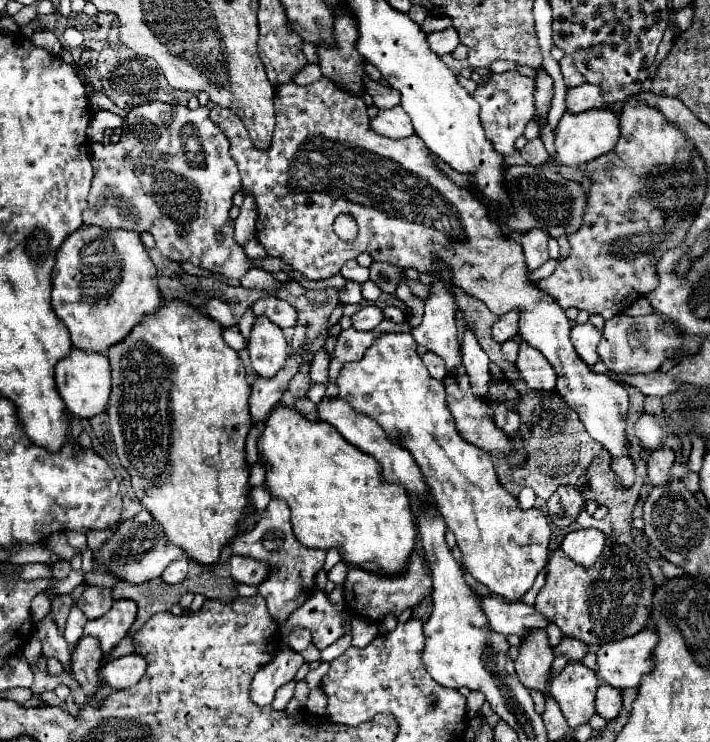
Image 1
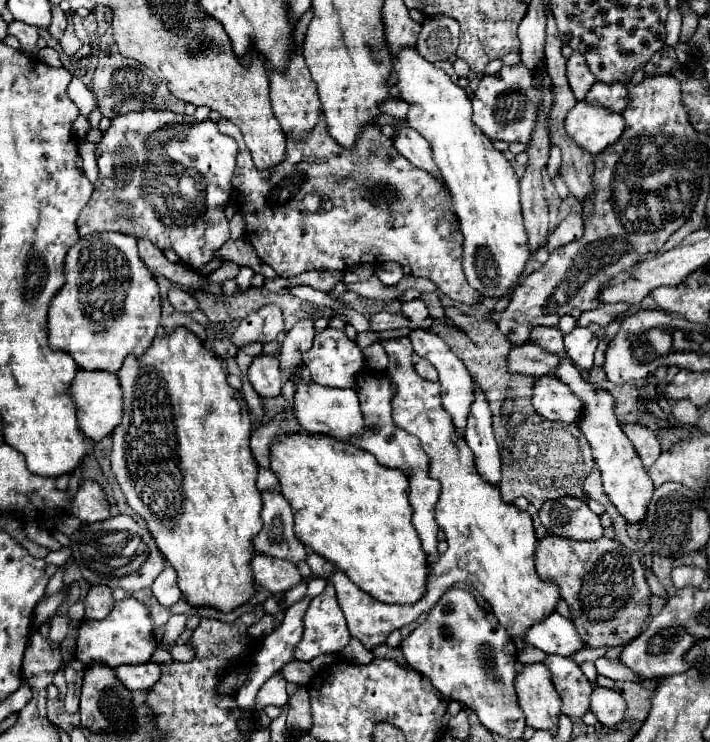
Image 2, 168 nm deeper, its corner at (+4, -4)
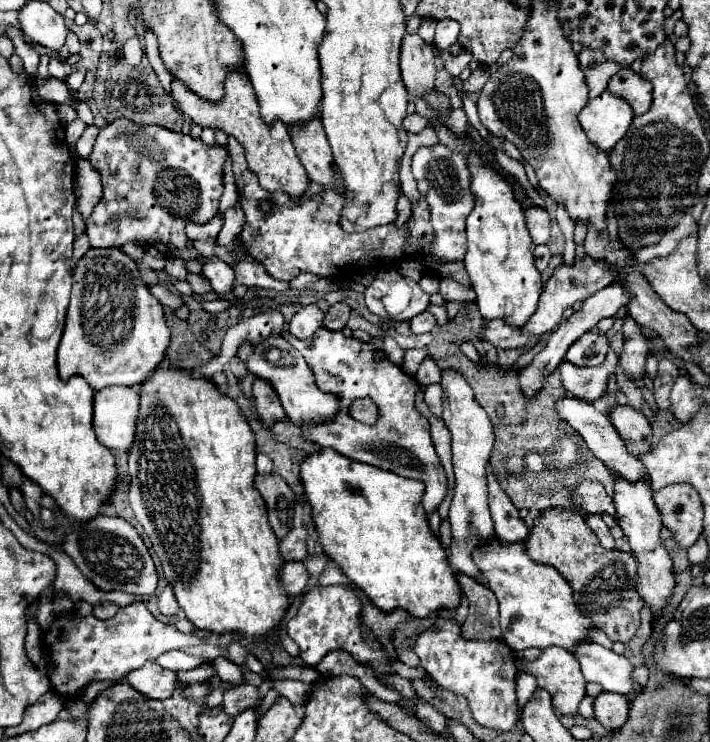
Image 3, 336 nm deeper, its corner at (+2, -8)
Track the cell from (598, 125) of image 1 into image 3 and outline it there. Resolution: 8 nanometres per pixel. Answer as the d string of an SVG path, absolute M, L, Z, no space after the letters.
M603 92L589 100L589 104L579 112L583 130L601 150L611 150L627 134L631 120L633 110L629 102L611 92Z

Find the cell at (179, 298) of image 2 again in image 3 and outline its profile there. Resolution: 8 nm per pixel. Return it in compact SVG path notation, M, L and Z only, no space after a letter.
M153 284L153 286L149 286L149 292L165 306L165 308L171 308L171 310L175 310L175 308L179 308L179 306L183 306L183 302L181 302L181 298L179 296L175 296L173 292L169 292L165 286L161 286L161 284Z

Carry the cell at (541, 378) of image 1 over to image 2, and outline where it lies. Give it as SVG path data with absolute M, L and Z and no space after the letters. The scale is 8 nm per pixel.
M555 376L535 378L531 402L535 410L549 420L577 422L581 416L581 400Z

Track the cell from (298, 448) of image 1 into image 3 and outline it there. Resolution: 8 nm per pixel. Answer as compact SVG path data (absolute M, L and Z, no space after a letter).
M331 448L309 456L301 464L301 480L325 554L339 564L353 586L363 590L379 610L407 610L413 618L425 618L437 610L459 608L463 592L457 582L457 572L447 560L445 548L429 528L427 512L421 504L421 496L425 492L423 482L349 460Z

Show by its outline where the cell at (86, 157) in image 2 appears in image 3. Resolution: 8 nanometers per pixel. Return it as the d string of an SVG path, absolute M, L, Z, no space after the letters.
M87 160L75 162L75 186L73 194L77 198L77 210L87 220L101 200L99 172L95 172Z

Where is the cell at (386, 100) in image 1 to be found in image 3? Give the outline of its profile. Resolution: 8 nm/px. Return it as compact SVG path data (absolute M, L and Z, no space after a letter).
M411 114L411 116L407 116L407 118L403 120L403 126L405 126L407 132L419 134L419 132L427 126L427 120L425 120L423 116L419 116L419 114Z

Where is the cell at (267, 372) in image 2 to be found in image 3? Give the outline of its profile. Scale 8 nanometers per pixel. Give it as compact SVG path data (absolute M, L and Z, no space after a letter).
M263 380L253 382L253 400L257 410L257 420L265 428L271 428L279 420L287 420L287 414L283 412L283 406L279 404L279 398L275 396L275 390L271 388L269 382Z

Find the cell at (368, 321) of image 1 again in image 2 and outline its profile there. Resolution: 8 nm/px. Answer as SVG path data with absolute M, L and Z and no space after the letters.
M379 312L369 318L369 326L375 332L381 330L393 330L393 328L405 328L409 322L403 314L389 314L389 312Z

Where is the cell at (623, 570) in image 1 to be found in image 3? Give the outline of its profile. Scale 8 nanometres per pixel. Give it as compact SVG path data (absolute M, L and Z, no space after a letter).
M551 508L551 512L541 512L525 540L525 552L535 562L553 566L571 584L579 610L613 642L627 644L635 636L639 612L643 608L643 600L635 592L637 560L629 552L605 550L591 528L587 528L581 512L573 512L571 508Z

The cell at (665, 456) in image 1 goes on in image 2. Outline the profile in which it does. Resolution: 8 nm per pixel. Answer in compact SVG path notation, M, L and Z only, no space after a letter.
M621 424L621 428L627 434L627 438L633 442L633 446L643 462L643 468L649 470L653 466L653 462L657 460L657 456L661 454L659 440L655 438L655 434L649 428L639 426L639 424Z

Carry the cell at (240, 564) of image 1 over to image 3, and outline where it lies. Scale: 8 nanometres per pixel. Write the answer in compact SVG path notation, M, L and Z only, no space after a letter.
M287 562L279 570L279 582L287 594L301 594L307 588L309 572L303 562Z

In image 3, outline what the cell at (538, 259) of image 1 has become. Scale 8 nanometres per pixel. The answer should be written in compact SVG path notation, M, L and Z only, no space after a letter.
M529 208L525 210L525 220L527 220L527 228L531 232L531 238L535 244L547 244L549 240L549 228L551 228L551 220L547 210L543 208Z

